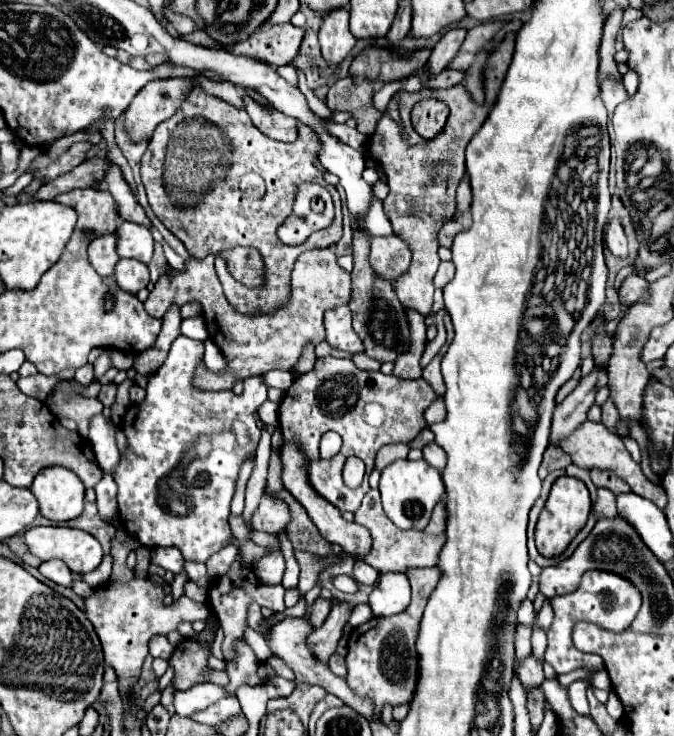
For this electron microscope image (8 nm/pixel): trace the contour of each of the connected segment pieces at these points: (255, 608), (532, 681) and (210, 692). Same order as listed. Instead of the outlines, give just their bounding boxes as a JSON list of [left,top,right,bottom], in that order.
[[247,601,263,629],[517,655,545,691],[175,683,235,717]]

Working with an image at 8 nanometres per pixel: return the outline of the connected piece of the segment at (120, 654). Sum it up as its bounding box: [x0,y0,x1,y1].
[85,577,209,695]

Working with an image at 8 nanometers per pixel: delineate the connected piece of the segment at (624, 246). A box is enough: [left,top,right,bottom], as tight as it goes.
[605,221,629,259]

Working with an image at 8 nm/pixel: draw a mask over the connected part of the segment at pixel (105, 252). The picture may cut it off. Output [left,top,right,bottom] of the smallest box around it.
[89,233,119,277]

